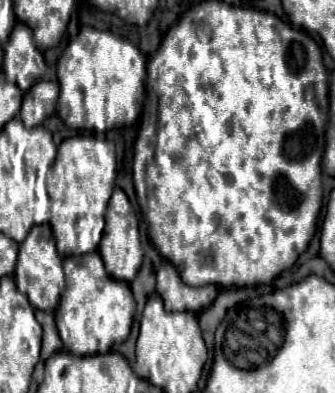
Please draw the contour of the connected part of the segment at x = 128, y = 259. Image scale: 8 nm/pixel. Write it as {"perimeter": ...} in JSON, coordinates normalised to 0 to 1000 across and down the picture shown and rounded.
{"perimeter":[[[343,481],[319,524],[313,580],[296,618],[296,644],[313,664],[313,690],[355,710],[391,720],[421,679],[427,639],[421,628],[379,628],[385,618],[385,547],[391,517],[367,481]]]}

